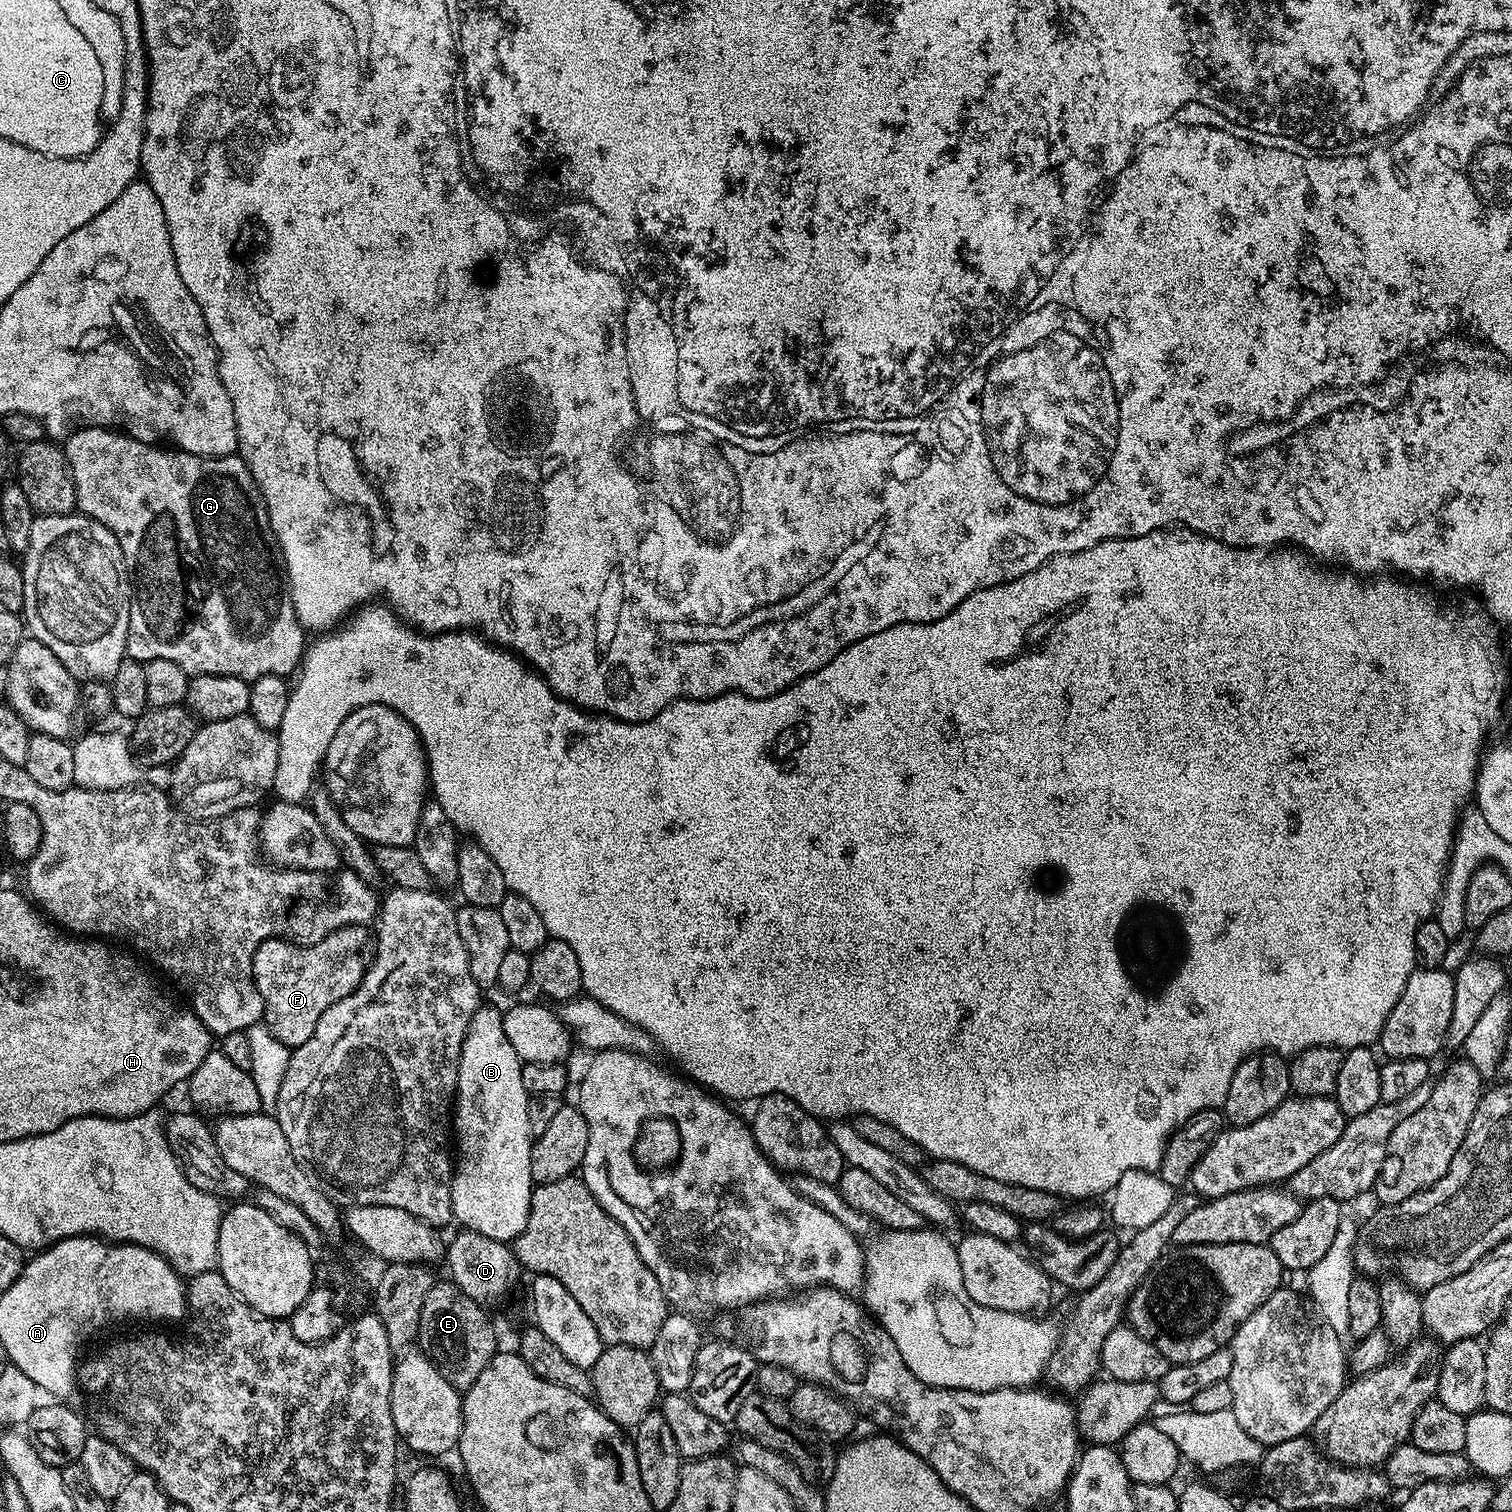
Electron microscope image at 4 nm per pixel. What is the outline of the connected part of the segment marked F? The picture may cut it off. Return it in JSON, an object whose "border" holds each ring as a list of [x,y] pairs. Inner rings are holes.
{"border":[[[354,924],[337,928],[311,946],[285,940],[273,938],[258,946],[253,958],[253,977],[264,1003],[263,1023],[278,1042],[293,1049],[314,1034],[318,1018],[334,1002],[346,998],[362,982],[376,955],[376,938],[365,925]]]}

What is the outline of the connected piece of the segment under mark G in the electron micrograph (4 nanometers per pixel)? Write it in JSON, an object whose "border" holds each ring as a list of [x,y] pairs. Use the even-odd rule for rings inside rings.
{"border":[[[78,428],[67,440],[62,444],[64,457],[68,459],[68,468],[72,472],[72,481],[74,482],[74,490],[76,491],[76,506],[83,515],[88,516],[91,520],[98,521],[102,526],[106,526],[106,530],[110,530],[110,534],[114,534],[114,538],[118,538],[118,542],[124,551],[124,561],[128,567],[130,583],[134,589],[132,597],[132,605],[130,606],[130,626],[128,627],[128,651],[127,655],[133,660],[146,661],[154,658],[166,658],[170,662],[178,662],[178,666],[182,666],[182,670],[188,672],[189,677],[201,676],[202,674],[222,674],[223,676],[233,676],[234,678],[242,678],[246,681],[254,681],[263,676],[282,676],[291,677],[293,673],[299,669],[306,651],[306,630],[298,622],[298,614],[294,614],[294,602],[292,601],[292,591],[288,589],[288,577],[284,567],[284,557],[280,551],[280,544],[276,540],[274,530],[270,526],[270,518],[266,510],[266,502],[264,496],[260,493],[260,488],[254,482],[254,478],[248,469],[248,463],[241,460],[239,455],[231,456],[195,456],[189,452],[181,452],[171,446],[157,446],[155,444],[143,444],[141,440],[135,440],[133,436],[127,435],[119,430],[111,428]]]}

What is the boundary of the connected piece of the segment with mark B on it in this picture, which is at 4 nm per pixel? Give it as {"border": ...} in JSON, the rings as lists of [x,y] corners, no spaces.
{"border":[[[482,1006],[468,1027],[468,1036],[462,1046],[460,1065],[458,1066],[458,1082],[456,1083],[456,1099],[454,1101],[454,1148],[458,1155],[454,1160],[454,1171],[452,1174],[452,1214],[455,1223],[461,1229],[478,1234],[486,1234],[486,1238],[503,1240],[505,1242],[515,1241],[526,1230],[526,1222],[530,1214],[530,1202],[532,1201],[532,1189],[534,1181],[530,1174],[530,1158],[532,1157],[532,1141],[534,1139],[528,1121],[528,1097],[526,1086],[522,1086],[522,1062],[518,1054],[514,1054],[514,1046],[510,1046],[510,1038],[506,1038],[504,1029],[504,1012],[501,1009]]]}

